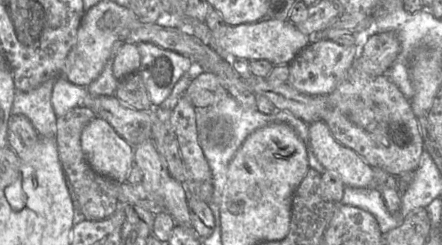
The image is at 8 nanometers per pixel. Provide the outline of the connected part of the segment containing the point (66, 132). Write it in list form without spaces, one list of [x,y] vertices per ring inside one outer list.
[[[85,106],[69,110],[64,116],[57,118],[55,141],[64,173],[74,190],[78,219],[98,221],[110,217],[115,212],[118,203],[119,183],[97,174],[83,153],[81,134],[85,126],[95,117],[96,114]]]

